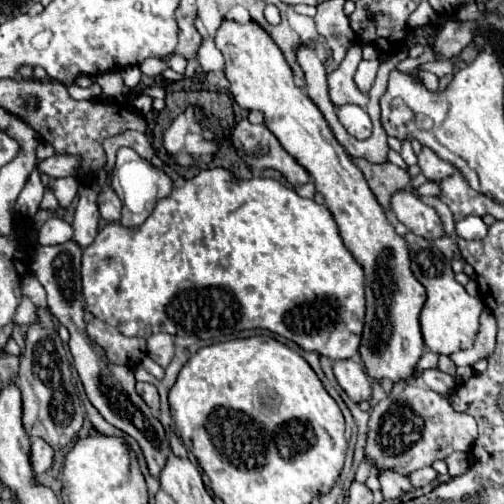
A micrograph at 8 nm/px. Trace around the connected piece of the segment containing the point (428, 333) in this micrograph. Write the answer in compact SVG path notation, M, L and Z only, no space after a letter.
M407 232L405 240L409 244L409 258L411 258L413 276L427 290L427 300L425 300L425 306L423 306L421 318L419 318L425 348L429 352L447 354L447 356L453 352L471 348L475 334L477 334L477 328L479 328L479 314L483 310L481 300L477 296L467 294L467 290L455 280L455 274L451 270L449 260L441 254L441 250L433 242L429 242L413 232Z

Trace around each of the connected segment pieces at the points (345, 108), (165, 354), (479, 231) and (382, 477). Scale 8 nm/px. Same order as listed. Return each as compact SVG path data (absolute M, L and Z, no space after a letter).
M343 104L337 108L337 118L353 138L365 140L371 136L371 118L363 108L353 104Z
M159 332L147 338L147 356L159 366L167 368L173 358L173 338L167 332Z
M467 216L455 224L455 234L465 240L479 240L487 234L487 226L479 216Z
M379 472L379 482L381 482L381 490L383 496L387 500L399 500L407 490L411 490L411 482L409 476L401 476L399 472Z

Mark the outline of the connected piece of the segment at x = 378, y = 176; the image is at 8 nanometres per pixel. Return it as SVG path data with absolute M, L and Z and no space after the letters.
M353 158L357 168L361 168L371 192L385 212L391 210L391 196L401 190L413 190L411 176L405 168L399 168L391 162L385 164L369 164L369 160Z

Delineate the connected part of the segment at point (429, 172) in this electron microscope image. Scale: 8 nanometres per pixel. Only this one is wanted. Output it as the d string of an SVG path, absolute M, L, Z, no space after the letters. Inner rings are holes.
M425 146L421 150L421 154L417 156L417 160L419 160L421 172L427 176L427 180L433 180L433 182L439 182L455 172L455 168L449 162L441 160L431 148L425 148Z

